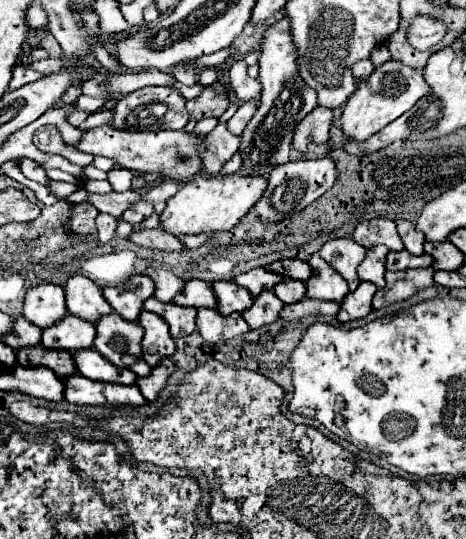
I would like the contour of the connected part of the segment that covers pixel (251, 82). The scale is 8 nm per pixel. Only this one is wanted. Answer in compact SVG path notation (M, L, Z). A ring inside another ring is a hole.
M243 59L235 61L229 69L229 85L235 91L239 101L249 101L249 99L259 99L261 83L257 79L251 79L247 75L247 63Z

